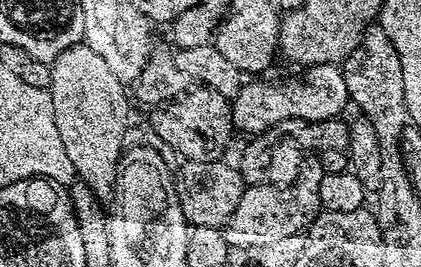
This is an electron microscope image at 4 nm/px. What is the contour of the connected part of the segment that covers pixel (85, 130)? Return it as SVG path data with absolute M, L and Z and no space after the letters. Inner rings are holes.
M77 46L63 52L51 65L51 77L52 109L54 110L54 122L58 126L58 138L62 138L62 146L66 146L66 155L70 157L70 162L74 166L77 177L92 191L92 195L97 201L107 201L112 195L112 186L116 183L116 169L120 163L120 157L126 148L124 135L128 132L128 96L124 93L124 90L126 90L125 85L114 76L113 72L111 72L94 50L85 46Z

